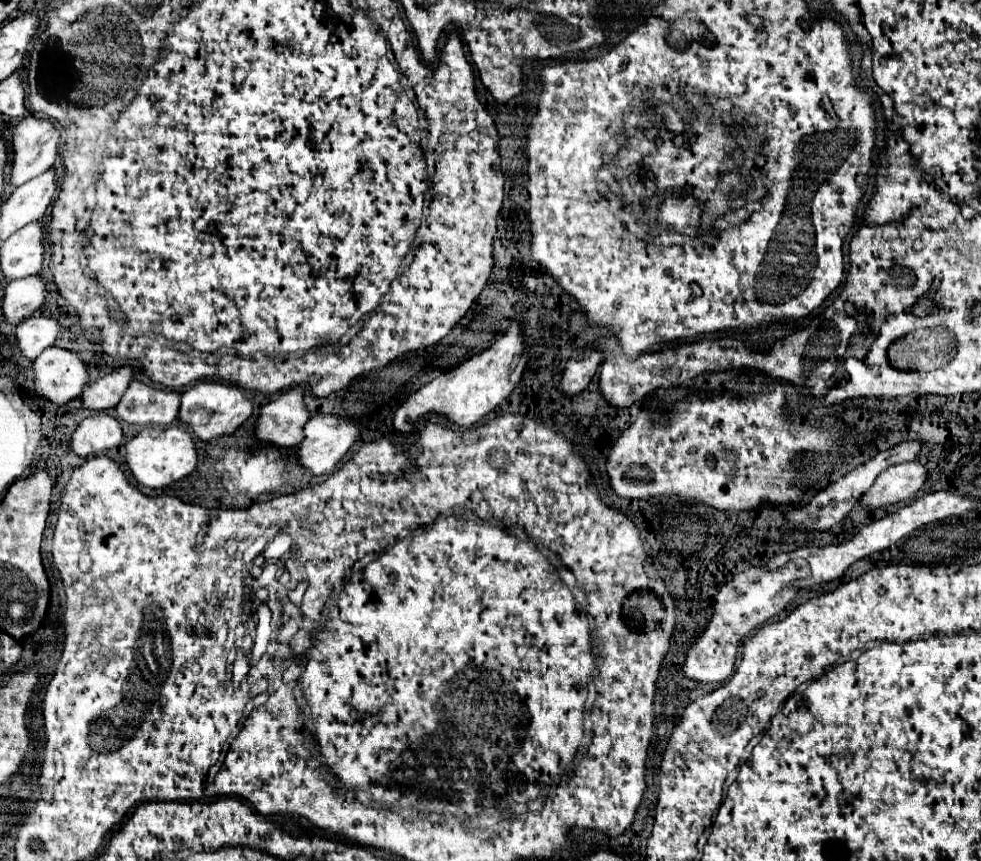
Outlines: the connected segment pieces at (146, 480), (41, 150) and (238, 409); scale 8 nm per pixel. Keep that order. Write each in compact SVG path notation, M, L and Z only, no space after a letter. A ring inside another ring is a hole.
M175 423L169 427L145 427L139 435L135 435L127 445L127 455L125 461L129 463L129 469L133 473L133 477L151 489L157 487L165 487L173 481L179 481L183 477L187 477L195 465L197 465L197 451L195 451L195 443L191 439L191 433L185 429L183 423Z
M29 115L17 123L11 147L11 185L19 187L55 165L55 161L59 159L59 131L49 119Z
M201 381L181 395L179 419L183 423L189 423L195 435L203 441L211 441L219 435L233 433L251 415L253 415L253 401L249 401L243 389L237 385L221 385L219 381Z

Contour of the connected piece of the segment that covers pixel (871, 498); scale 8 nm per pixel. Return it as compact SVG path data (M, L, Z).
M903 461L885 469L873 487L863 495L867 507L883 507L887 503L899 503L917 495L927 481L927 467L919 461Z

